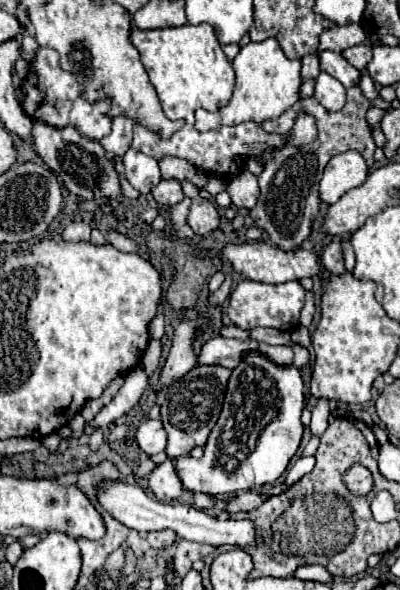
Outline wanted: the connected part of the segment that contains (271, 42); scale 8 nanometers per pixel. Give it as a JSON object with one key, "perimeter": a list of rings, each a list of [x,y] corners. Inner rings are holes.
{"perimeter":[[[268,38],[264,42],[250,42],[244,48],[240,48],[236,58],[232,60],[232,68],[236,74],[232,98],[224,108],[216,112],[196,110],[196,128],[200,132],[216,130],[220,126],[236,126],[248,120],[260,124],[268,118],[278,118],[300,98],[300,60],[288,60],[276,38]]]}

